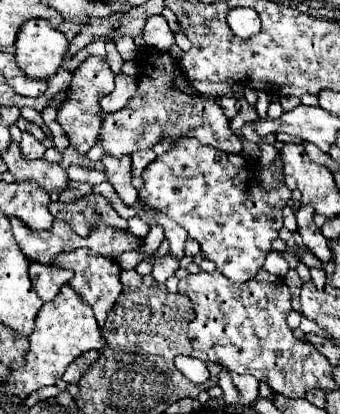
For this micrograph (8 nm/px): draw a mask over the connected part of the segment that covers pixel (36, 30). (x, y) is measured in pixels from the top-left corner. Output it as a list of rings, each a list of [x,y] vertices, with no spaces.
[[[45,19],[25,21],[17,33],[17,63],[31,79],[51,79],[69,49],[67,37]]]

